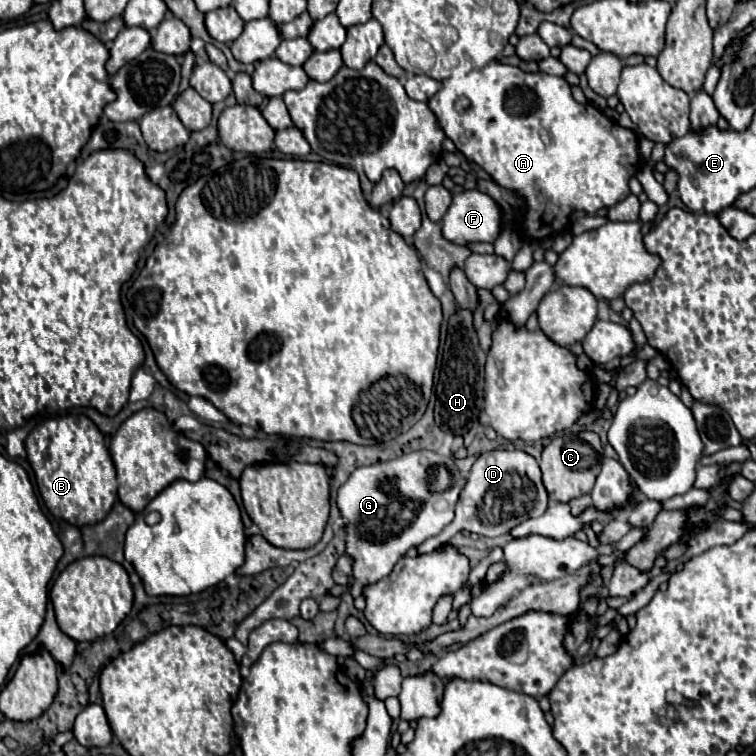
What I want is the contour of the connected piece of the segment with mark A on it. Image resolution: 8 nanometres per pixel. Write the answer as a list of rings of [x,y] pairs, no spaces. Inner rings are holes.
[[[491,61],[487,67],[465,77],[447,77],[429,105],[433,107],[433,113],[437,115],[445,135],[457,145],[459,153],[483,167],[497,185],[525,199],[529,207],[521,221],[525,239],[541,241],[555,237],[567,229],[573,211],[595,215],[601,209],[609,209],[617,201],[623,201],[627,195],[631,195],[629,179],[641,165],[639,135],[633,129],[613,123],[591,103],[577,103],[571,97],[569,83],[563,77],[523,73],[519,67]],[[463,95],[471,101],[471,105],[467,111],[457,113],[453,111],[453,103]]]

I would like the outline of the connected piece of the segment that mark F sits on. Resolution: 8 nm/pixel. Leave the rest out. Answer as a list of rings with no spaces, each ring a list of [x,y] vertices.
[[[477,189],[461,191],[453,195],[451,207],[441,219],[441,227],[451,243],[493,243],[499,237],[499,217],[499,207],[489,195]]]

